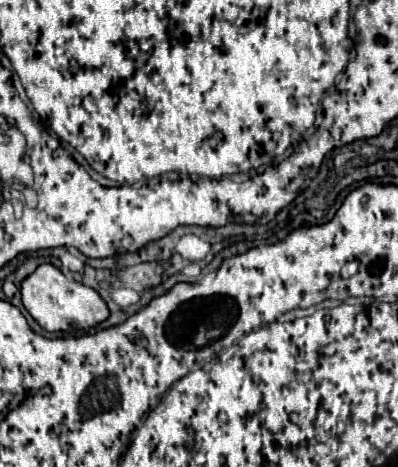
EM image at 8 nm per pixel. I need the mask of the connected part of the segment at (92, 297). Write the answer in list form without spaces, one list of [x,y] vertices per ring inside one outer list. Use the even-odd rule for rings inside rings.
[[[39,264],[23,282],[21,282],[21,300],[25,310],[39,322],[47,332],[61,332],[71,328],[91,328],[107,320],[109,310],[103,298],[89,286],[67,278],[53,264]]]

